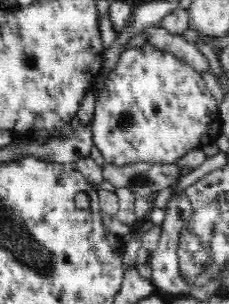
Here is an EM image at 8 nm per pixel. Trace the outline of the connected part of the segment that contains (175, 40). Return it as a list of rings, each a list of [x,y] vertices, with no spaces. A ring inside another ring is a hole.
[[[157,25],[150,27],[142,34],[147,37],[148,44],[184,60],[190,67],[198,71],[198,74],[201,75],[208,71],[208,59],[200,53],[200,49],[195,43],[187,41],[182,33],[178,35],[168,34],[164,28]]]

